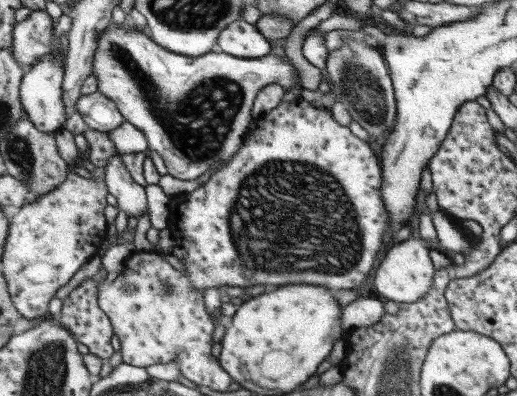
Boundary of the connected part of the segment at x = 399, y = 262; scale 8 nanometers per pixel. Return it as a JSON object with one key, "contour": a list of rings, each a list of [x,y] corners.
{"contour":[[[412,238],[391,246],[381,257],[372,277],[375,291],[398,305],[419,302],[428,295],[433,284],[435,269],[429,258],[429,252],[427,247],[421,245],[421,241]]]}

